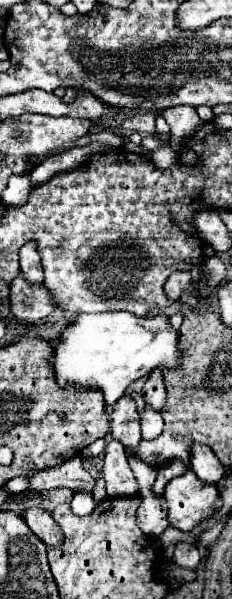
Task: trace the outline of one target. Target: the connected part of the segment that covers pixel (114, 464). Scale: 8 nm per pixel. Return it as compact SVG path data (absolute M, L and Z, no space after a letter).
M111 440L105 448L105 460L103 460L103 478L107 496L135 496L137 494L137 480L127 464L125 448L121 442Z

